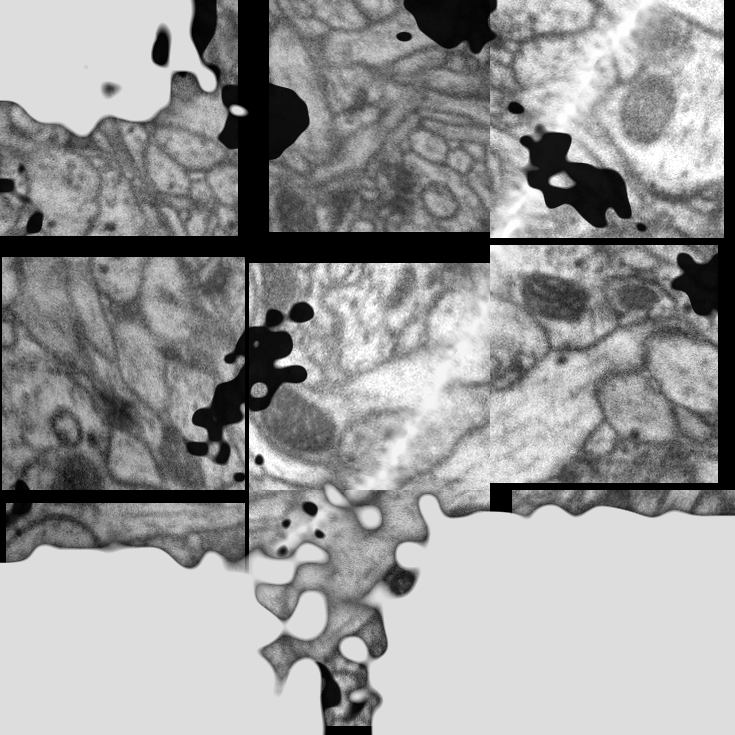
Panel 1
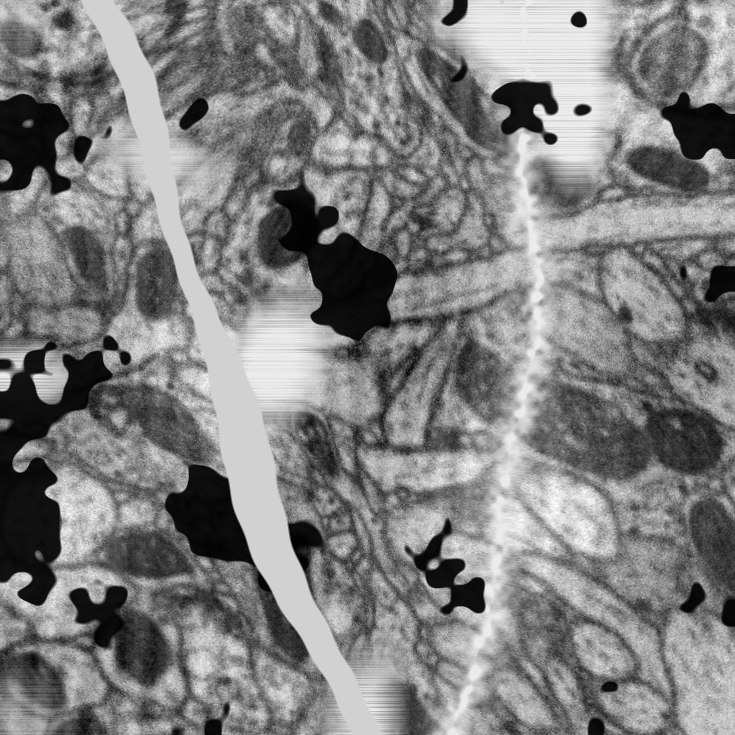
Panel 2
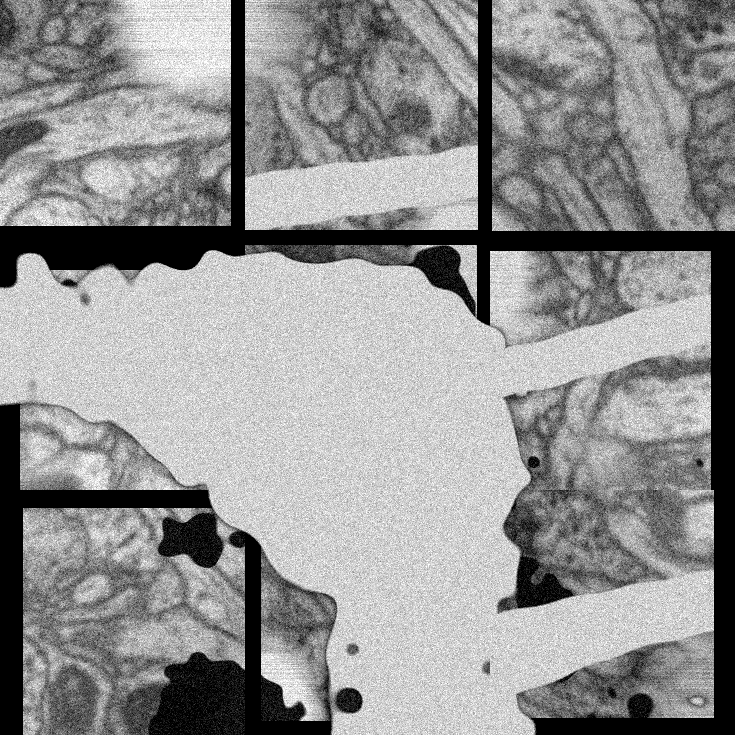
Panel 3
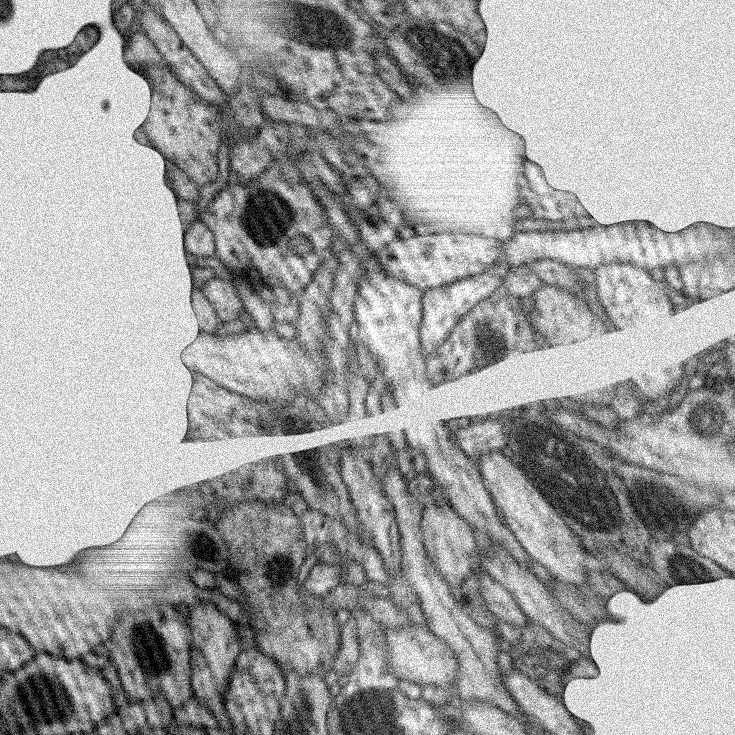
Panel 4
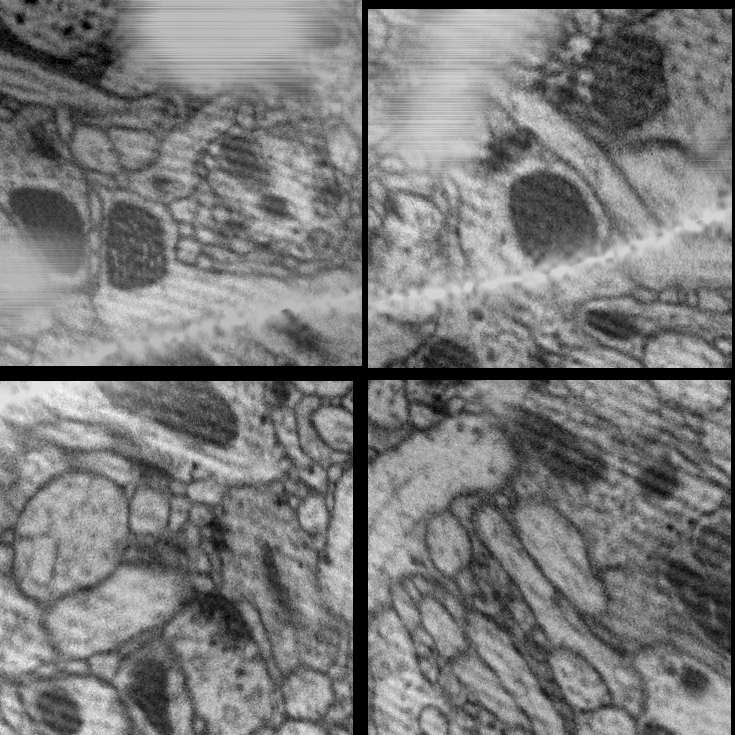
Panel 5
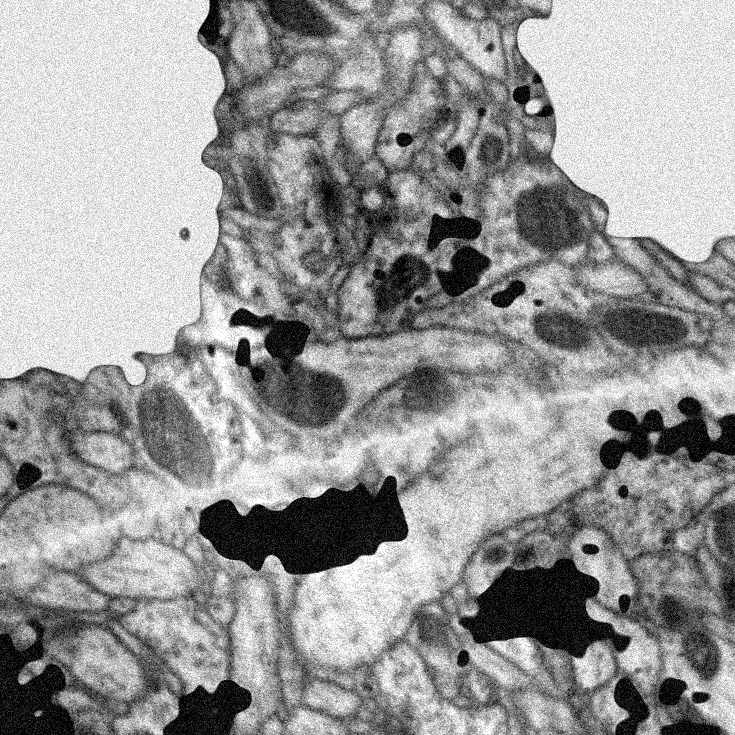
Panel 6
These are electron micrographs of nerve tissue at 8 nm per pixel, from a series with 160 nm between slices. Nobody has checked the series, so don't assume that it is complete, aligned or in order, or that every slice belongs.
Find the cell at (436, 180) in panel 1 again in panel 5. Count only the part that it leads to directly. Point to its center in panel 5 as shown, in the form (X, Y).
(407, 255)

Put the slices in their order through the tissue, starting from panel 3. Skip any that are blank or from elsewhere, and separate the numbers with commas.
3, 4, 2, 5, 6, 1

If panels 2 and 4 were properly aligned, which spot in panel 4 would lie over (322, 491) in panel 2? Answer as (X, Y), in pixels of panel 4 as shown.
(309, 519)

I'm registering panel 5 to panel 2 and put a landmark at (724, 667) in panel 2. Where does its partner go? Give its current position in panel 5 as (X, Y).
(690, 687)

